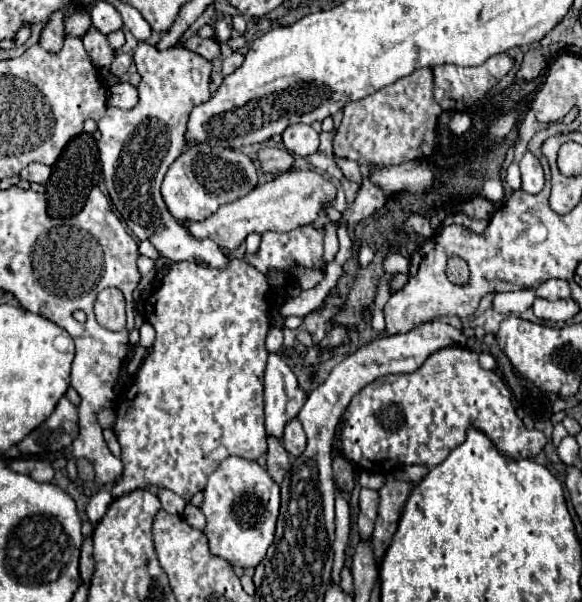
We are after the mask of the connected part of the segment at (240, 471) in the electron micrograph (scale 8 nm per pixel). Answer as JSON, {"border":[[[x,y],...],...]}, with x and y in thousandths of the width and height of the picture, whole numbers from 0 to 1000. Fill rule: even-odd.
{"border":[[[390,761],[359,791],[345,847],[356,860],[349,887],[359,900],[359,917],[390,930],[400,944],[438,944],[466,907],[473,867],[479,857],[479,804],[442,767],[418,761]]]}

